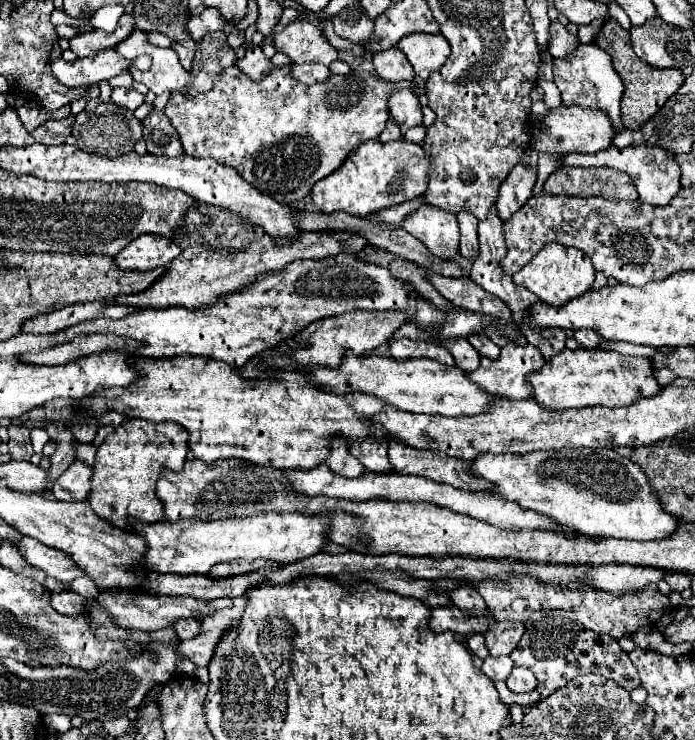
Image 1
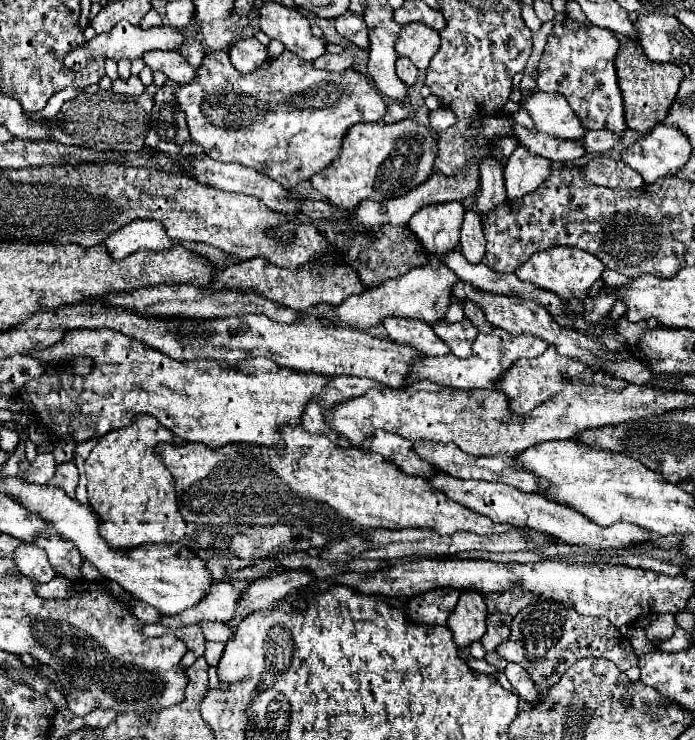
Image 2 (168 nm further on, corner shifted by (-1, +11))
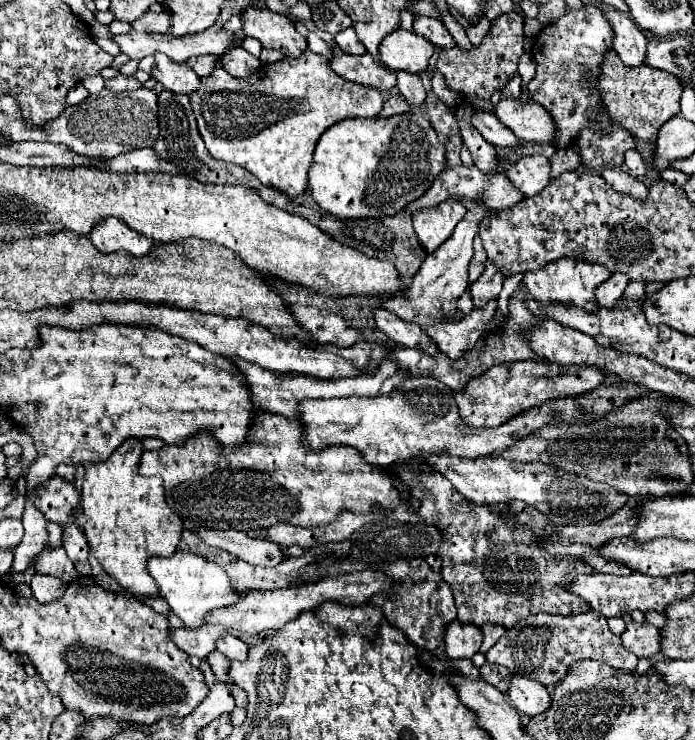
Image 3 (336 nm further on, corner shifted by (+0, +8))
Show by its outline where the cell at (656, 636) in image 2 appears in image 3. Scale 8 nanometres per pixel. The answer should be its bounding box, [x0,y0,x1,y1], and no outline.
[622,621,660,657]

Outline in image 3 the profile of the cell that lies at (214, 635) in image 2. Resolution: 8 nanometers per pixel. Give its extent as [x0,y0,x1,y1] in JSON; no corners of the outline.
[216,633,248,661]

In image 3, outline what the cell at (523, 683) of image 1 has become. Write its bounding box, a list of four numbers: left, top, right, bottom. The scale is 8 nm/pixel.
[508,675,550,717]

